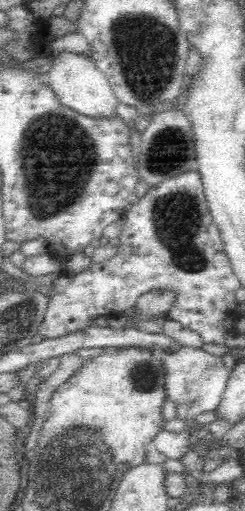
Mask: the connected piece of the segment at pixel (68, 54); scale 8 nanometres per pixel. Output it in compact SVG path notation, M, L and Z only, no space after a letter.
M51 51L48 56L52 59L52 66L45 74L60 103L92 117L115 113L117 97L110 87L108 78L96 67L91 57L71 51Z

